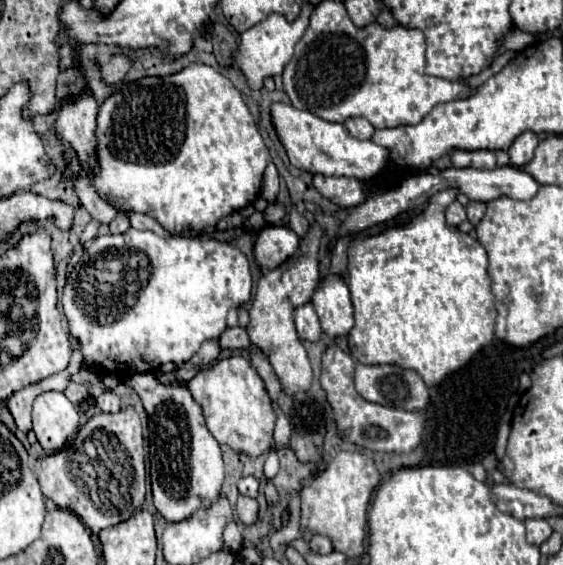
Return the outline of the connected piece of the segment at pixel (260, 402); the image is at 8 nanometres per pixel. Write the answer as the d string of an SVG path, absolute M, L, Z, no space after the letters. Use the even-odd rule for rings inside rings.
M241 355L221 359L181 385L185 385L195 403L199 403L207 429L219 445L231 445L233 449L251 457L259 457L263 451L271 449L275 413L261 377L247 359Z

